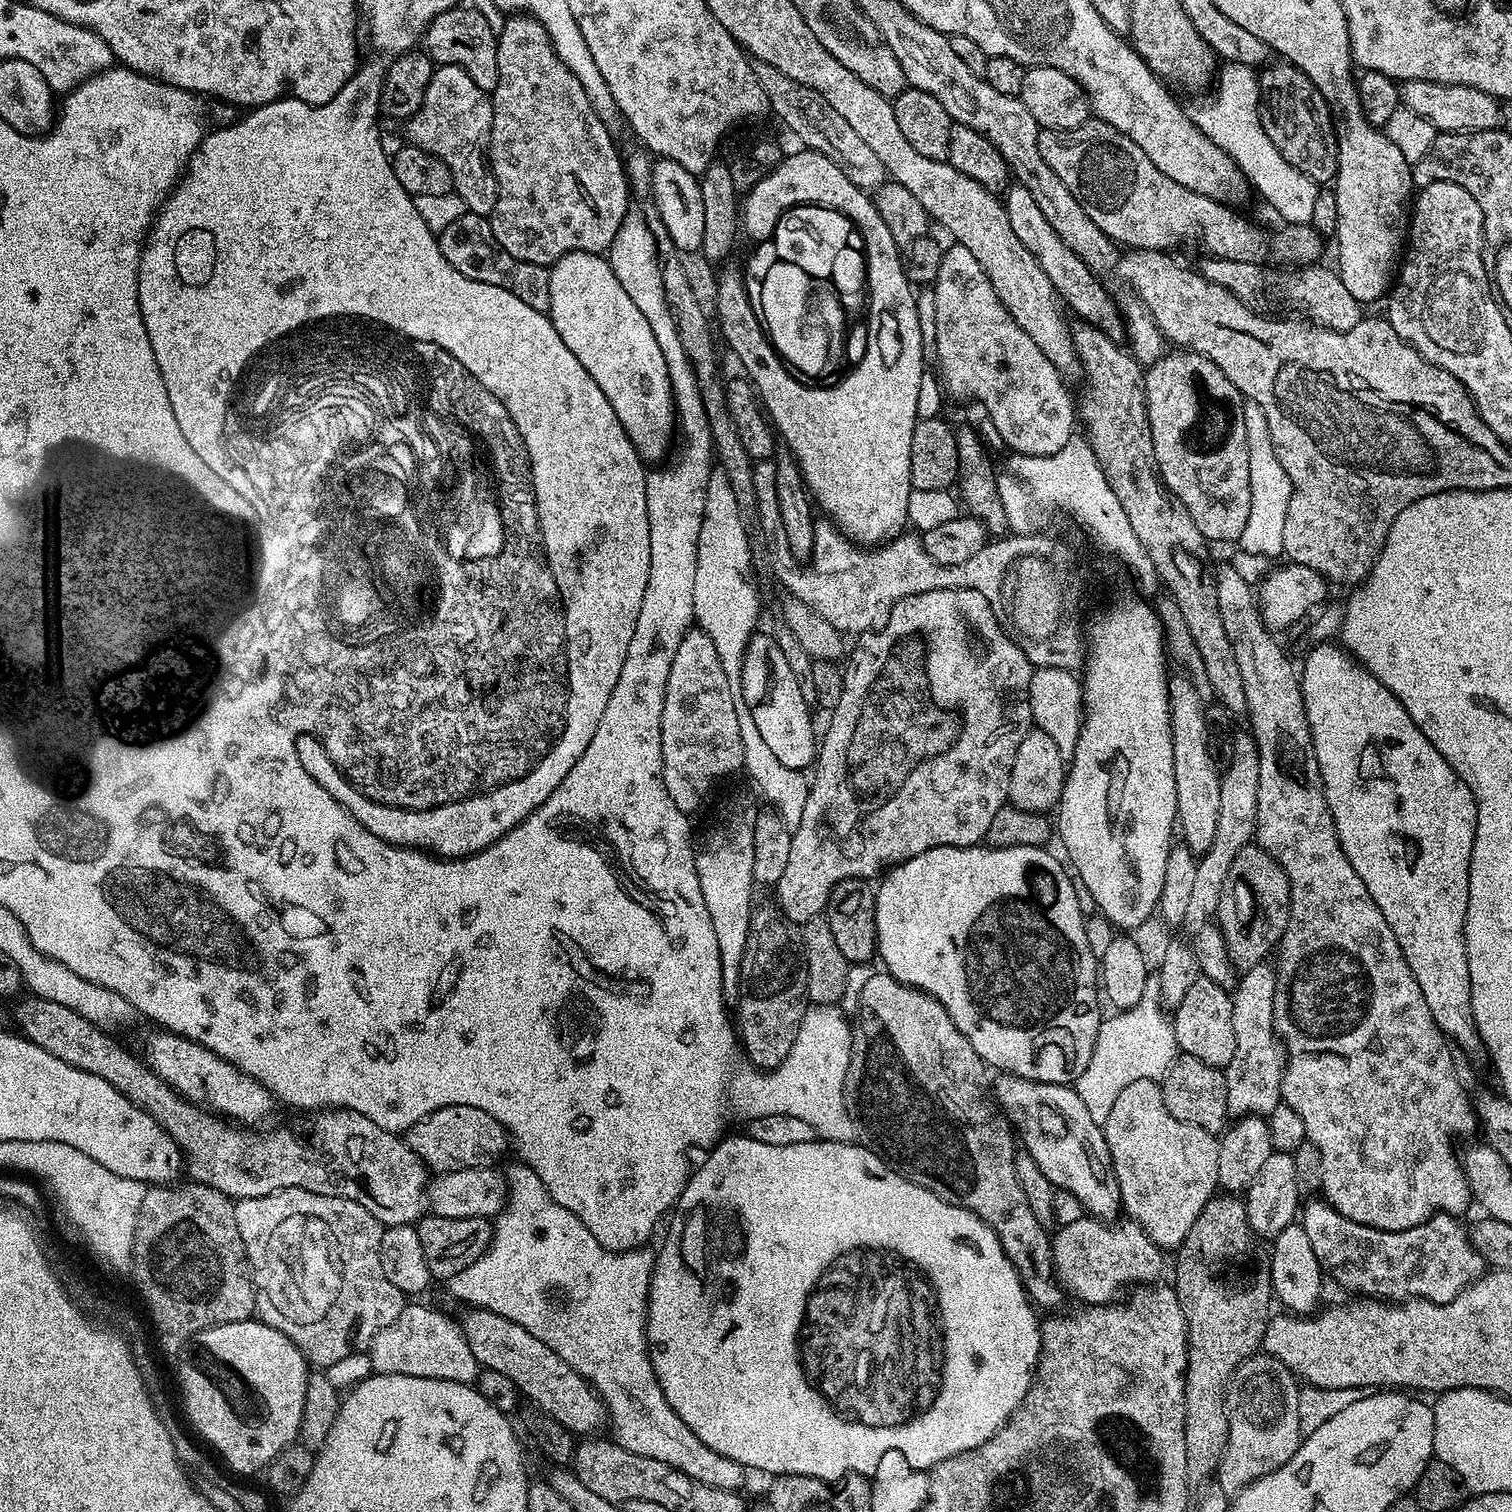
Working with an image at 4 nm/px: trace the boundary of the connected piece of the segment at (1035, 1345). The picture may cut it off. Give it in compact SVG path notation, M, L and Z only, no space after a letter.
M740 1134L740 1136L728 1136L728 1137L727 1137L727 1136L728 1136L728 1135L725 1135L725 1136L724 1136L724 1137L723 1137L723 1139L721 1139L721 1140L720 1140L720 1141L719 1141L719 1143L717 1143L717 1144L716 1144L716 1145L715 1145L715 1147L713 1147L713 1148L712 1148L712 1149L711 1149L711 1152L712 1152L712 1151L713 1151L713 1152L712 1152L712 1160L704 1160L704 1161L702 1161L702 1162L701 1162L701 1164L700 1164L700 1169L698 1169L698 1170L697 1170L697 1172L696 1172L696 1169L695 1169L695 1172L694 1172L694 1173L693 1173L693 1174L692 1174L692 1175L689 1175L689 1178L688 1178L688 1182L687 1182L687 1184L685 1184L685 1186L684 1186L684 1189L683 1189L683 1190L682 1190L682 1194L681 1194L681 1195L680 1195L680 1199L679 1199L679 1200L678 1200L678 1201L677 1201L677 1204L676 1204L676 1206L675 1206L675 1208L673 1208L673 1209L672 1209L672 1211L671 1211L671 1213L670 1213L670 1219L669 1219L669 1220L668 1220L668 1221L667 1221L667 1224L668 1224L668 1223L669 1223L669 1224L668 1224L668 1233L666 1233L666 1234L665 1234L665 1236L664 1236L664 1249L663 1249L663 1248L662 1248L662 1247L661 1247L661 1248L660 1248L660 1249L659 1249L659 1251L657 1251L657 1254L656 1254L656 1265L655 1265L655 1266L654 1266L654 1270L653 1270L653 1271L652 1271L652 1285L651 1285L651 1286L649 1286L649 1287L648 1287L648 1321L647 1321L647 1322L646 1322L646 1338L647 1338L647 1339L648 1339L648 1357L649 1357L649 1358L650 1358L650 1362L651 1362L651 1363L652 1363L652 1365L653 1365L653 1366L654 1366L654 1374L655 1374L655 1375L656 1375L656 1380L657 1380L657 1382L658 1382L658 1383L660 1383L660 1385L661 1385L661 1386L662 1386L662 1394L666 1394L666 1402L670 1402L670 1406L674 1406L674 1414L678 1414L678 1418L682 1418L682 1422L686 1422L686 1426L690 1426L690 1430L694 1430L694 1434L698 1434L698 1438L702 1438L702 1442L706 1442L706 1446L710 1446L710 1450L718 1450L718 1454L722 1454L722 1455L723 1455L723 1456L725 1456L725 1457L726 1457L726 1458L730 1458L730 1459L731 1459L731 1460L732 1460L732 1461L733 1461L733 1462L734 1462L734 1463L735 1463L735 1464L740 1464L740 1465L741 1465L741 1466L742 1466L742 1467L744 1467L744 1468L745 1468L745 1470L752 1470L752 1468L757 1468L757 1470L758 1470L758 1471L760 1471L760 1472L769 1472L769 1474L770 1474L770 1475L769 1475L769 1477L772 1477L772 1478L775 1478L775 1477L777 1477L777 1476L789 1476L789 1475L790 1475L790 1474L802 1474L802 1475L803 1475L803 1476L809 1476L809 1477L810 1477L810 1478L818 1478L818 1479L819 1479L819 1480L826 1480L826 1481L829 1481L829 1482L835 1482L835 1481L837 1481L837 1480L843 1480L843 1479L845 1479L845 1477L847 1477L847 1476L848 1476L848 1475L849 1475L849 1474L850 1474L850 1473L847 1473L847 1472L864 1472L864 1474L868 1474L868 1473L871 1473L871 1471L872 1471L872 1469L873 1469L873 1468L875 1468L875 1467L876 1467L876 1463L877 1463L877 1462L879 1462L879 1460L880 1460L880 1459L881 1459L881 1458L882 1458L882 1454L886 1454L886 1453L887 1453L887 1452L902 1452L902 1453L903 1453L903 1454L904 1454L904 1457L905 1457L905 1458L906 1458L906 1462L910 1462L910 1466L911 1466L911 1467L912 1467L912 1468L919 1468L919 1469L921 1469L921 1470L930 1470L930 1469L932 1469L932 1468L933 1468L933 1467L934 1467L934 1466L935 1466L935 1465L936 1465L936 1464L940 1464L940 1463L941 1463L941 1462L942 1462L942 1461L943 1461L943 1460L945 1460L945 1459L946 1459L946 1458L954 1458L954 1457L955 1457L955 1456L957 1456L957 1455L958 1455L958 1454L962 1454L962 1453L963 1453L963 1452L969 1452L969 1451L970 1451L970 1450L974 1450L974 1449L975 1449L975 1448L977 1448L977 1447L978 1447L978 1446L982 1446L982 1442L986 1442L986 1441L987 1441L987 1440L988 1440L988 1437L990 1437L990 1436L993 1436L993 1435L994 1435L994 1434L998 1434L998 1430L999 1430L999 1429L1000 1429L1000 1427L1002 1427L1002 1425L1004 1425L1004 1424L1005 1424L1005 1423L1006 1423L1006 1422L1007 1422L1007 1420L1009 1420L1009 1418L1011 1418L1011 1416L1013 1416L1013 1414L1014 1414L1014 1413L1015 1413L1015 1412L1016 1412L1016 1409L1017 1409L1017 1408L1019 1408L1019 1406L1020 1406L1020 1404L1021 1404L1021 1402L1023 1402L1023 1401L1024 1401L1024 1399L1025 1399L1025 1398L1026 1398L1026 1394L1027 1394L1027 1393L1028 1393L1028 1387L1030 1387L1030 1385L1031 1385L1031 1384L1032 1384L1032 1377L1033 1377L1033 1375L1034 1375L1034 1373L1035 1373L1035 1371L1036 1371L1036 1363L1037 1363L1037 1362L1038 1362L1038 1358L1039 1358L1039 1357L1040 1357L1040 1325L1041 1325L1041 1321L1040 1321L1040 1320L1039 1320L1039 1319L1037 1319L1037 1320L1036 1320L1036 1315L1038 1315L1038 1312L1037 1312L1037 1309L1036 1309L1036 1308L1035 1308L1035 1307L1033 1307L1033 1305L1032 1305L1032 1304L1031 1304L1031 1303L1030 1303L1030 1301L1029 1301L1029 1299L1028 1299L1028 1294L1027 1294L1027 1292L1025 1292L1025 1291L1024 1291L1024 1284L1023 1284L1023 1283L1022 1283L1022 1281L1021 1281L1021 1280L1020 1280L1020 1275L1018 1275L1018 1274L1017 1274L1017 1273L1016 1273L1016 1267L1015 1267L1015 1266L1013 1266L1013 1264L1012 1264L1012 1263L1011 1263L1011 1262L1010 1262L1010 1258L1006 1258L1006 1254L1005 1254L1005 1253L1004 1253L1004 1251L1003 1251L1003 1250L1002 1250L1002 1242L1001 1242L1001 1241L1000 1241L1000 1240L999 1240L999 1238L998 1238L998 1237L996 1237L996 1232L995 1232L995 1231L994 1231L994 1230L993 1230L993 1228L992 1228L992 1227L991 1227L991 1226L989 1226L989 1224L987 1224L987 1223L986 1223L986 1222L982 1222L982 1218L978 1218L978 1217L977 1217L977 1216L976 1216L976 1215L975 1215L975 1214L974 1214L974 1213L972 1213L972 1211L971 1211L971 1210L970 1210L970 1209L968 1209L968 1208L959 1208L959 1207L958 1207L958 1206L954 1206L954 1205L953 1205L953 1204L945 1204L945 1202L944 1202L944 1200L943 1200L943 1199L942 1199L942 1198L938 1198L938 1194L930 1194L930 1190L926 1190L926 1189L925 1189L925 1188L923 1188L923 1187L922 1187L922 1186L918 1186L918 1185L917 1185L917 1184L915 1184L915 1183L914 1183L914 1182L913 1182L913 1181L912 1181L912 1180L909 1180L909 1179L908 1179L908 1177L907 1177L907 1176L905 1176L905 1175L904 1175L904 1173L903 1173L903 1172L901 1172L901 1171L899 1171L899 1170L897 1170L897 1169L895 1169L895 1168L893 1168L893 1167L892 1167L892 1165L891 1165L891 1164L889 1164L889 1163L888 1163L888 1161L887 1161L887 1160L885 1160L885 1159L884 1159L884 1157L882 1157L882 1156L880 1156L880 1155L878 1155L878 1154L877 1154L877 1153L876 1153L876 1152L874 1152L874 1151L872 1151L872 1149L871 1149L871 1147L868 1147L868 1146L865 1146L865 1145L864 1145L864 1148L863 1148L863 1146L862 1146L862 1145L860 1145L860 1142L853 1142L853 1143L851 1143L851 1144L847 1144L847 1143L846 1143L846 1142L834 1142L834 1141L833 1141L833 1140L822 1140L822 1139L819 1139L819 1138L817 1138L817 1139L814 1139L814 1140L811 1140L811 1141L810 1141L810 1142L801 1142L801 1143L798 1143L798 1144L794 1144L794 1146L766 1146L766 1142L758 1142L758 1141L757 1141L757 1140L755 1140L755 1139L754 1139L754 1138L750 1138L750 1137L749 1137L749 1136L748 1136L748 1135L747 1135L747 1134Z

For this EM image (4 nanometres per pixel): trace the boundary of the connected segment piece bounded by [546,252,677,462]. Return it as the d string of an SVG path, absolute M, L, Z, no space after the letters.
M601 253L566 254L551 265L548 277L550 306L546 315L552 321L554 335L566 342L570 354L598 382L598 390L614 406L614 414L618 414L618 422L622 422L622 430L626 430L640 459L663 461L673 447L676 402L662 350L646 317L634 306L610 262Z

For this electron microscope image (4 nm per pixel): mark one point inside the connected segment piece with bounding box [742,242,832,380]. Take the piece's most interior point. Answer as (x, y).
(804, 347)

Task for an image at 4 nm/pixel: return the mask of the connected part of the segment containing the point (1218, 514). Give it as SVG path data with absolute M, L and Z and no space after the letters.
M1172 350L1161 356L1155 364L1145 371L1144 385L1146 386L1150 434L1154 438L1154 458L1156 465L1160 468L1160 476L1163 478L1165 486L1180 499L1182 506L1186 506L1186 510L1190 510L1190 518L1194 518L1194 526L1198 526L1205 541L1239 541L1242 530L1246 530L1246 518L1250 518L1250 450L1246 446L1245 401L1234 386L1234 382L1230 382L1230 378L1226 378L1226 374L1222 374L1222 370L1218 370L1218 366L1214 366L1214 362L1210 362L1210 358L1191 350Z

